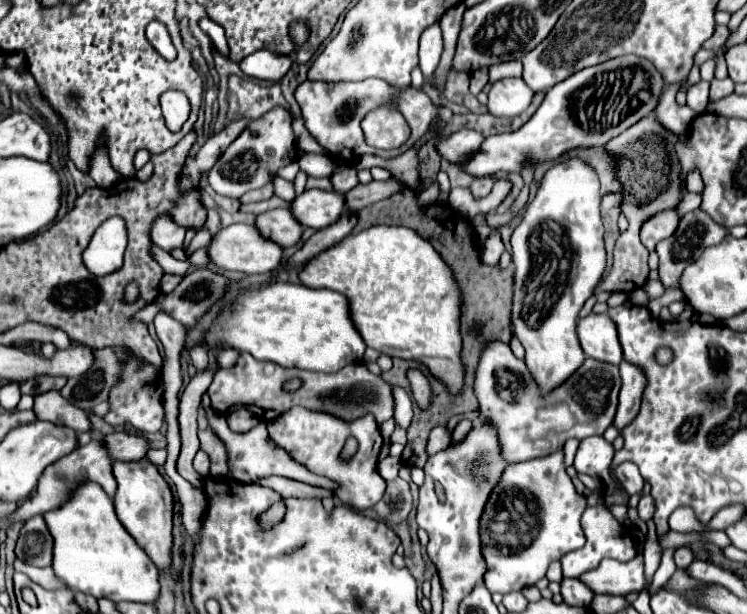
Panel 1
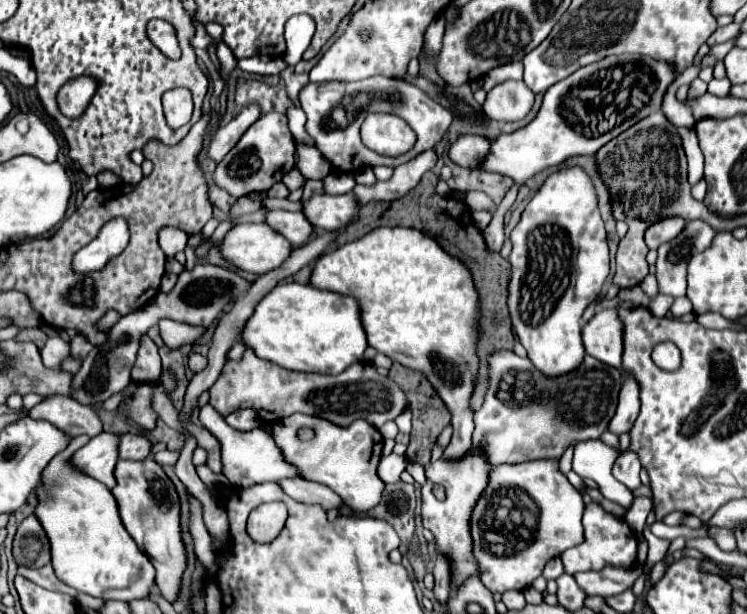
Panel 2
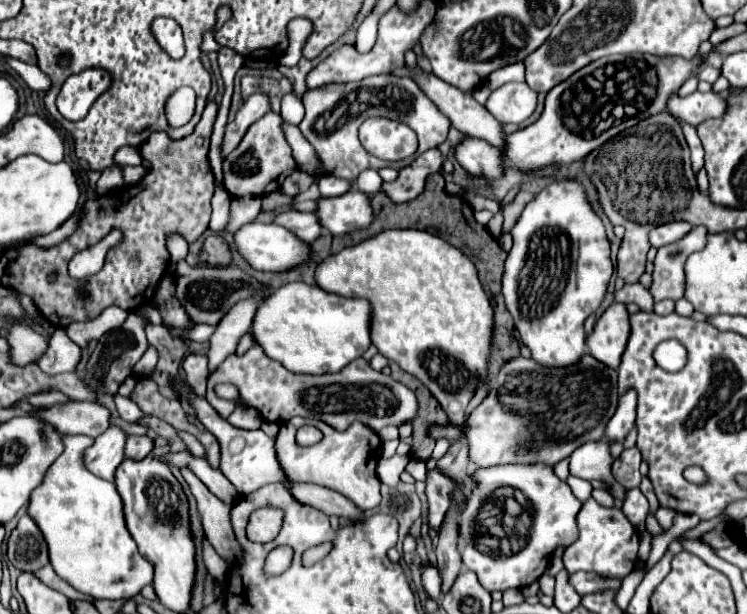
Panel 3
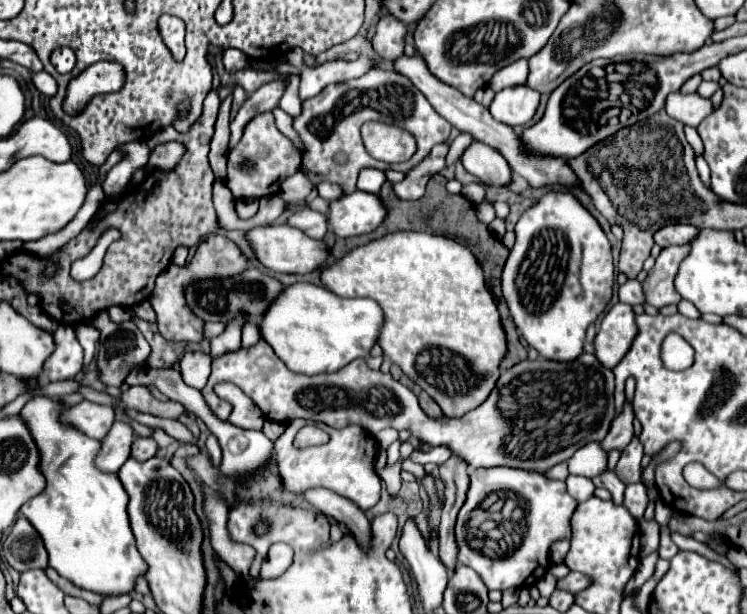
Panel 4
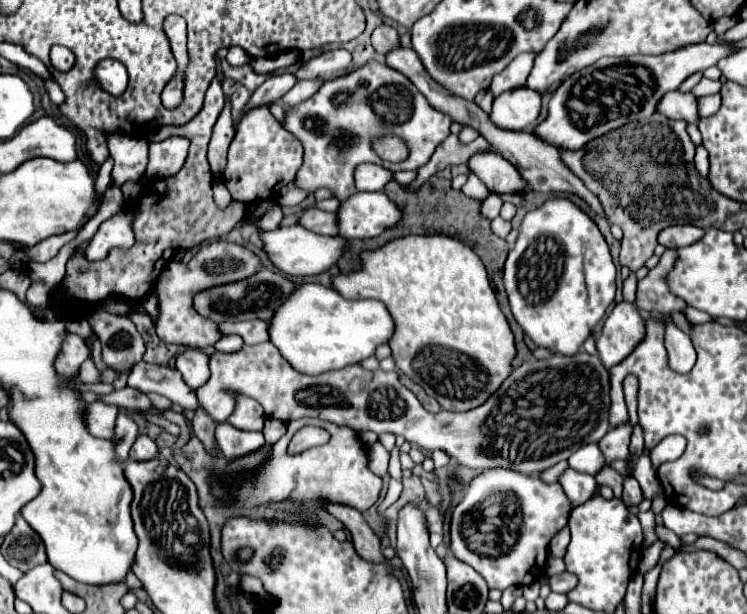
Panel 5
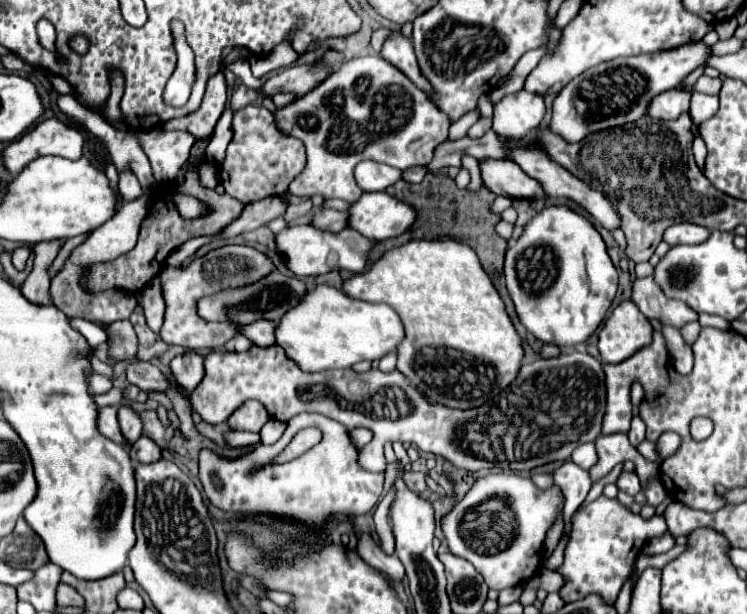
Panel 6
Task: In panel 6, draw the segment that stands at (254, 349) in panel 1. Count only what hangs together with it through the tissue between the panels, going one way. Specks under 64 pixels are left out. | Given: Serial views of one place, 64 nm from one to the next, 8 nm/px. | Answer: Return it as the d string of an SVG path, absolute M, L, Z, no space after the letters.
M316 286L296 308L288 310L276 328L276 342L304 372L350 368L362 360L382 360L404 340L404 324L388 304L354 300L342 290Z

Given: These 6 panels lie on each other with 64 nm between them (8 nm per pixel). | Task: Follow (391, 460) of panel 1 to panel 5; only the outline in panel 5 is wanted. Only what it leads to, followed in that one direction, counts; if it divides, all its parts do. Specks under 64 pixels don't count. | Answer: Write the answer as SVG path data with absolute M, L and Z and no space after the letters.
M390 480L390 486L388 486L388 492L386 492L386 498L380 502L380 506L378 506L378 514L382 516L384 514L384 510L388 508L388 506L392 506L398 498L400 498L400 492L402 492L402 482L398 482L398 480Z

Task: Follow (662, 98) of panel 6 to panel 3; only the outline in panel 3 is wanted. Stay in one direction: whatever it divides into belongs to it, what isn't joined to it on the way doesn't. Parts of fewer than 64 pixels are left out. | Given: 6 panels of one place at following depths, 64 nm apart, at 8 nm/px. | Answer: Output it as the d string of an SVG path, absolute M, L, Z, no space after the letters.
M694 92L684 98L674 94L668 100L668 112L680 122L692 126L698 126L702 120L708 118L718 118L724 114L724 110L726 110L726 100L714 92L706 92L706 94Z

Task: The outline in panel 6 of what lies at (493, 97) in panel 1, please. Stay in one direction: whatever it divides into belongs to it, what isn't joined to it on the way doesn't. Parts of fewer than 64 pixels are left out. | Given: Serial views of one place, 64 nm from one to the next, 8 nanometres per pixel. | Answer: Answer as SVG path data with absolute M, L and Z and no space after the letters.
M520 90L516 94L502 98L494 106L492 130L506 140L518 140L536 130L542 124L544 116L546 116L544 98Z

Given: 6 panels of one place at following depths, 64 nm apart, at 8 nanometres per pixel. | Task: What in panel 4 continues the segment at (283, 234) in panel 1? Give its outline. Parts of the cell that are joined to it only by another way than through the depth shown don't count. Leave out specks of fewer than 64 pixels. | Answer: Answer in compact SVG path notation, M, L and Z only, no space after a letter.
M308 206L294 212L288 218L288 224L304 230L310 238L324 238L326 232L328 232L328 216L316 212L316 210L308 208Z

